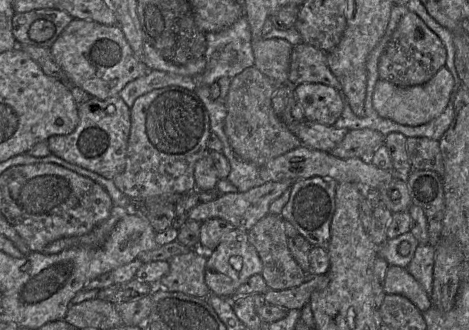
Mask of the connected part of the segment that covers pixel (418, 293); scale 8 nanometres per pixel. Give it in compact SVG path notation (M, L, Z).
M391 265L385 279L387 294L400 294L410 299L421 312L431 306L431 298L421 283L408 271L407 267Z

